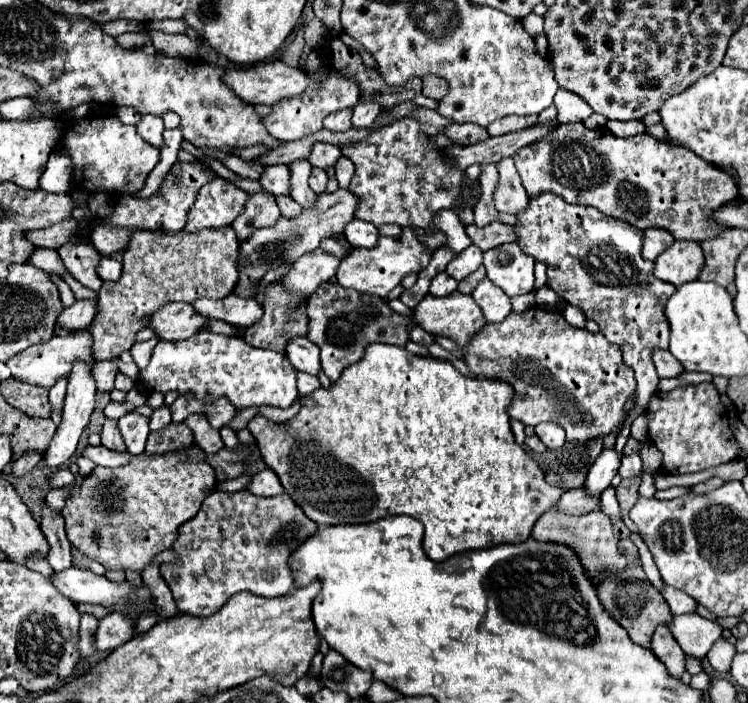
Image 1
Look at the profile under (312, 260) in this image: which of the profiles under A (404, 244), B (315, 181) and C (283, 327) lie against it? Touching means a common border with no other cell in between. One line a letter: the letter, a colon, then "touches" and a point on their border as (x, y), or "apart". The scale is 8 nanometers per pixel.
A: touches (337, 267)
B: apart
C: touches (289, 293)

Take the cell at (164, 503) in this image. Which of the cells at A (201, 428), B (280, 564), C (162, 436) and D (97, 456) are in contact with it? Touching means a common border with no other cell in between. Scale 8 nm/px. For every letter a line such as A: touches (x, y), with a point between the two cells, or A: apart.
A: touches (200, 447)
B: touches (192, 516)
C: touches (169, 451)
D: touches (116, 466)

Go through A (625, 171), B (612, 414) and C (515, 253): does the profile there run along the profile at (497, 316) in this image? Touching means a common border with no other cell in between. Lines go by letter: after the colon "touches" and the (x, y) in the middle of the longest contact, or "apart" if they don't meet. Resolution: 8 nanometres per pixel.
A: apart
B: touches (501, 321)
C: touches (499, 287)

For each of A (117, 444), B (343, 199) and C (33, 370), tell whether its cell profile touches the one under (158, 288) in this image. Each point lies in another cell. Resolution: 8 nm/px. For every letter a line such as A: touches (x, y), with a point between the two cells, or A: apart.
A: apart
B: touches (237, 270)
C: touches (92, 345)

